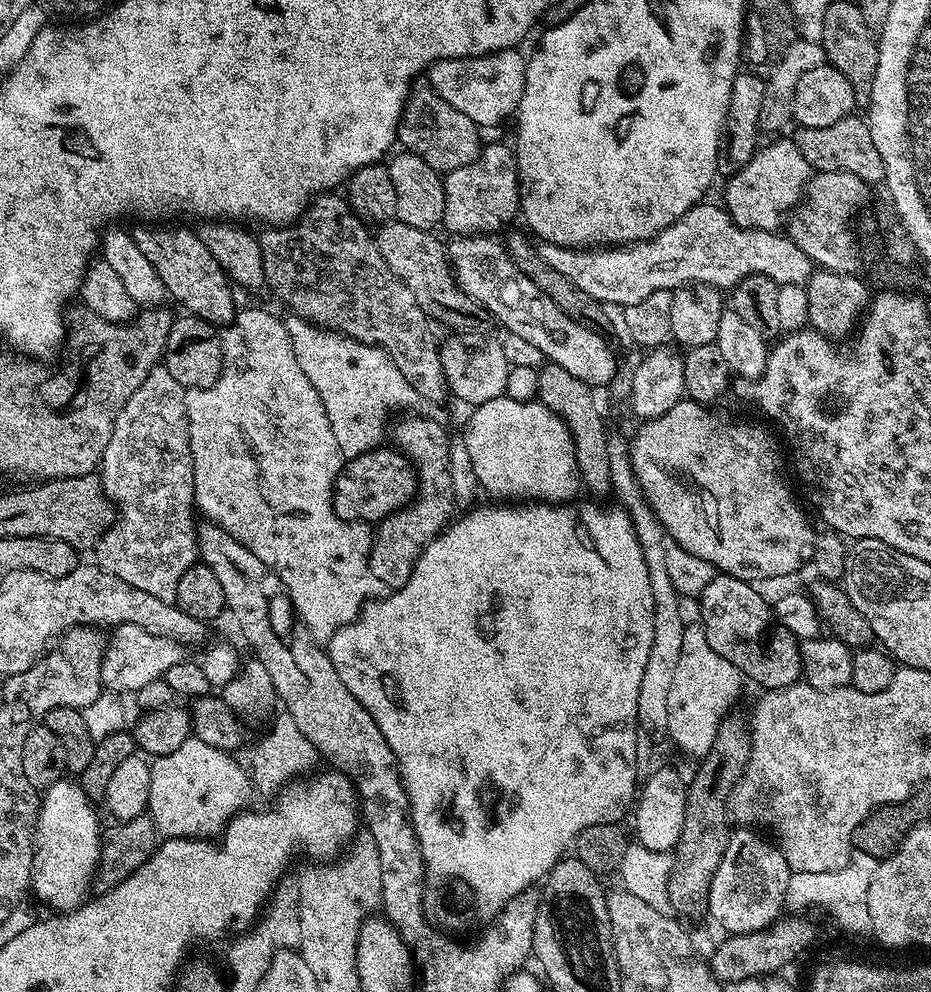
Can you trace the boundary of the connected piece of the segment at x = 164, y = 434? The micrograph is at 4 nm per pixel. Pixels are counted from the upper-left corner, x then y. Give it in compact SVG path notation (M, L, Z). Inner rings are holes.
M163 366L152 368L150 374L146 374L146 382L134 390L122 414L118 414L114 422L114 434L110 434L110 442L100 460L98 475L116 517L112 527L96 543L95 567L114 574L114 578L122 578L122 582L144 590L146 594L152 594L163 604L175 604L178 581L198 560L198 516L194 511L194 462L188 437L186 390L171 376L170 370Z

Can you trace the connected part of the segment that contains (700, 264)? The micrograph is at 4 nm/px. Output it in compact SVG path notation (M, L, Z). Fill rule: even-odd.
M708 203L694 205L657 236L637 240L635 244L583 249L544 242L538 251L550 270L558 270L578 290L605 306L620 304L621 309L650 298L658 290L672 292L686 284L708 284L712 288L731 290L748 276L765 276L778 286L807 284L814 271L813 262L787 235L738 226L719 203Z

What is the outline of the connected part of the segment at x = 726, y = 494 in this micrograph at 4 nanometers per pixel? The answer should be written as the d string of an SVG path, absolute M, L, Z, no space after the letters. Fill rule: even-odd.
M681 398L666 414L653 420L643 421L639 425L641 428L637 430L636 437L631 437L629 447L629 458L632 460L633 474L637 478L638 486L641 487L642 494L645 495L658 522L664 528L667 539L673 540L683 551L688 551L695 557L704 558L706 562L712 563L717 573L749 582L776 580L779 576L792 576L804 563L807 565L811 561L818 532L817 529L812 529L812 524L808 521L807 514L800 509L800 504L796 501L791 486L784 481L784 472L780 469L781 445L778 443L777 437L775 435L772 437L762 425L751 424L748 420L731 420L726 413L715 412L716 410L715 407L707 404L699 404L697 400Z

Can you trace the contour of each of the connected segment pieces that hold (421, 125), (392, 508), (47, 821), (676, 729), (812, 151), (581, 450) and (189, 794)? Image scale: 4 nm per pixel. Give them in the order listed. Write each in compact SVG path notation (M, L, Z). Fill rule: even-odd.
M428 82L420 83L413 83L412 90L408 93L408 100L404 103L404 113L400 119L398 133L399 147L422 158L426 166L441 174L458 170L458 166L470 166L470 162L474 162L474 158L480 156L481 129L461 111L444 101Z
M377 446L370 452L351 457L341 475L336 477L332 505L340 520L379 522L412 502L416 494L416 470L403 451L383 452Z
M65 778L54 782L49 788L43 789L42 799L40 801L40 813L36 819L36 839L34 841L34 847L32 850L32 887L30 889L31 895L37 896L46 907L52 908L53 913L63 914L65 912L75 912L81 904L85 903L89 899L90 893L88 891L93 890L94 881L97 879L97 868L100 865L100 849L102 841L102 825L100 826L100 816L96 813L97 805L84 793L84 789L80 787L79 783L75 779Z
M703 624L685 627L682 634L682 655L678 658L678 667L674 673L674 686L670 686L670 699L666 706L666 711L670 713L667 739L672 739L688 756L706 757L710 754L715 739L718 738L719 727L722 726L729 713L737 707L735 706L736 699L739 698L744 684L746 685L746 678L740 673L738 666L734 666L734 662L726 662L726 658L722 658L722 654L717 654L714 646L710 646Z
M853 114L834 122L826 127L799 127L793 133L792 139L798 146L808 165L815 171L848 172L854 174L865 185L881 183L884 179L885 167L882 166L882 156L875 149L874 138L870 135L867 121L859 115Z
M545 363L536 373L538 390L536 396L539 403L546 405L554 414L558 414L566 422L572 435L576 461L580 478L585 489L592 492L611 493L610 463L607 458L606 442L610 431L609 425L604 425L604 408L596 397L597 389L583 380L576 378L562 366Z
M190 738L186 742L182 742L182 746L178 746L178 750L174 750L174 754L166 754L165 756L157 756L151 761L150 768L150 794L149 802L147 807L147 815L151 817L152 824L156 829L157 833L164 838L175 838L178 836L186 836L189 838L216 838L223 833L223 830L228 822L234 819L235 816L240 815L241 812L245 811L249 807L248 804L254 799L254 791L252 784L252 777L250 775L249 769L244 768L242 765L236 761L237 757L231 752L223 752L218 750L214 746L206 746L206 742L197 740L195 738Z

